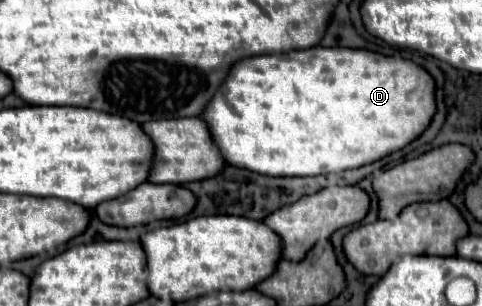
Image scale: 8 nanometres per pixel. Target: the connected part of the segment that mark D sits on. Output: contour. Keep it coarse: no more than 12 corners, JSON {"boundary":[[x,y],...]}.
{"boundary":[[314,47],[238,61],[202,115],[274,177],[356,169],[436,113],[410,59]]}

